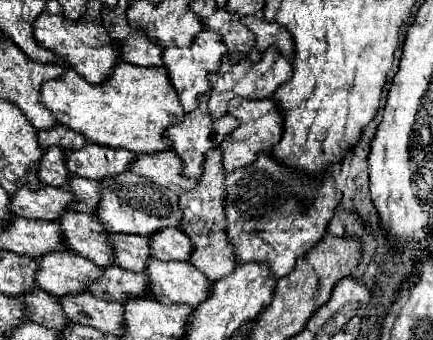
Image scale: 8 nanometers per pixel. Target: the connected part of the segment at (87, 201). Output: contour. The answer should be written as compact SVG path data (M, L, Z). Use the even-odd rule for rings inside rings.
M72 176L70 182L68 182L68 188L76 196L76 202L72 204L72 208L78 210L78 212L94 214L98 202L100 202L100 196L102 196L100 184L94 182L94 180L88 180L88 178Z

